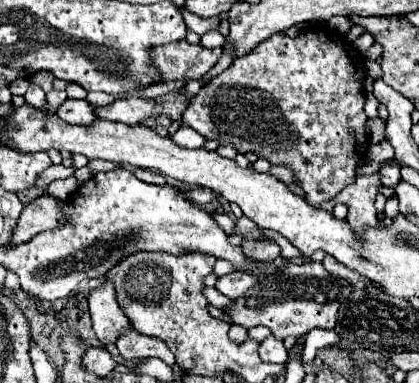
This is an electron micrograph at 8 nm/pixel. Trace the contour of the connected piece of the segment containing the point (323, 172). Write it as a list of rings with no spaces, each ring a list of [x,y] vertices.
[[[314,27],[314,29],[306,29],[302,31],[298,37],[284,37],[284,35],[274,35],[274,37],[268,37],[262,45],[258,45],[250,55],[246,57],[238,57],[234,59],[234,63],[222,71],[220,75],[216,75],[212,81],[208,81],[200,91],[198,95],[190,101],[188,109],[184,111],[184,125],[196,129],[202,137],[206,139],[218,139],[220,145],[232,145],[238,153],[254,153],[258,155],[260,159],[266,159],[270,161],[270,165],[284,165],[288,167],[294,177],[296,177],[296,183],[304,189],[304,199],[310,203],[310,205],[322,205],[330,199],[334,199],[344,187],[352,185],[354,179],[356,179],[356,169],[360,165],[360,161],[364,159],[364,153],[368,151],[368,135],[364,131],[366,127],[366,113],[364,113],[364,89],[362,89],[362,81],[364,81],[366,73],[364,73],[364,59],[362,55],[344,39],[340,37],[338,33],[326,29],[326,27]]]

